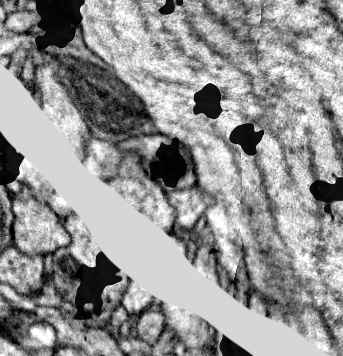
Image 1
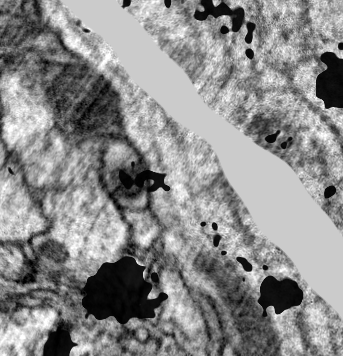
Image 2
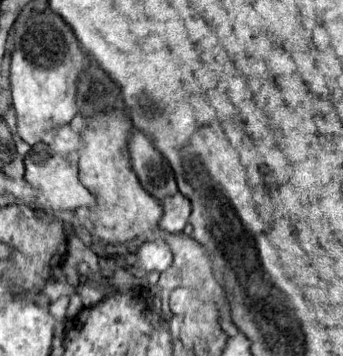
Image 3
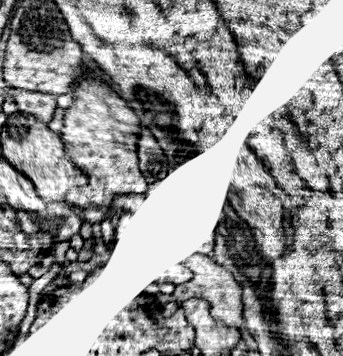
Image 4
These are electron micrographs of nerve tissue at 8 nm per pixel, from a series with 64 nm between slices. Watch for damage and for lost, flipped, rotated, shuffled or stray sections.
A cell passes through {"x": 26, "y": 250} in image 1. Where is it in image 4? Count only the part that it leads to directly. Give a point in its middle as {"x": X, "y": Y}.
{"x": 27, "y": 143}

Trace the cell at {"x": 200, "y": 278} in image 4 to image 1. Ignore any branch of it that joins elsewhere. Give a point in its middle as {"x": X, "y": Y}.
{"x": 150, "y": 324}

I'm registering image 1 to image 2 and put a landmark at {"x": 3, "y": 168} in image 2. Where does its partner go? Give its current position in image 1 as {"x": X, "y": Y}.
{"x": 21, "y": 192}

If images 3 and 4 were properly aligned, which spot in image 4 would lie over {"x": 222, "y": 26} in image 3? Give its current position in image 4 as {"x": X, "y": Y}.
{"x": 206, "y": 10}

